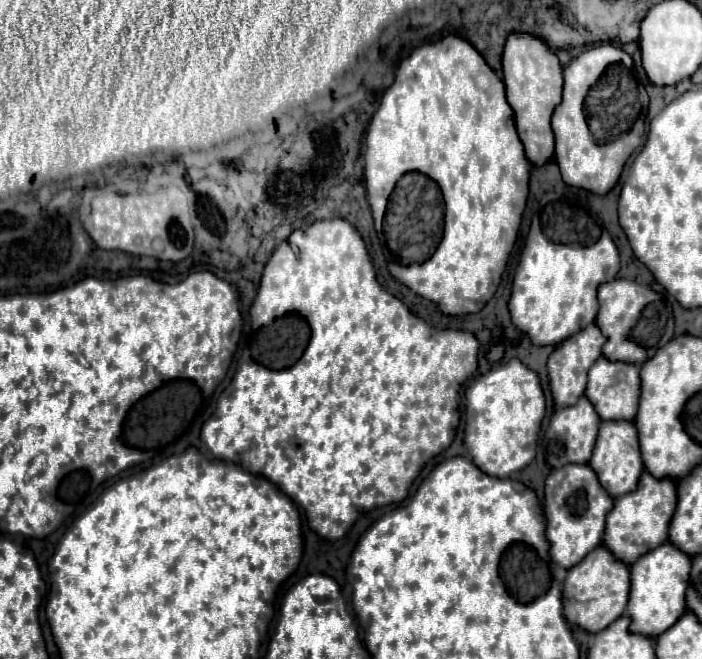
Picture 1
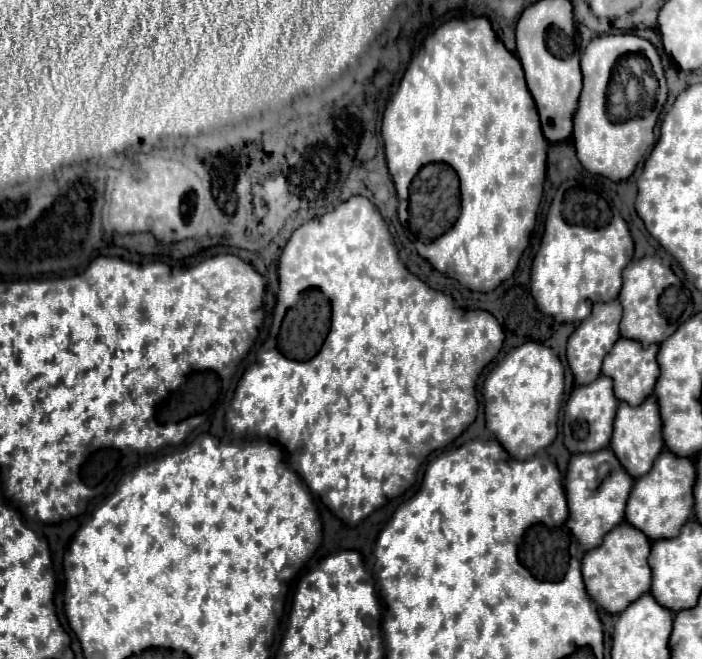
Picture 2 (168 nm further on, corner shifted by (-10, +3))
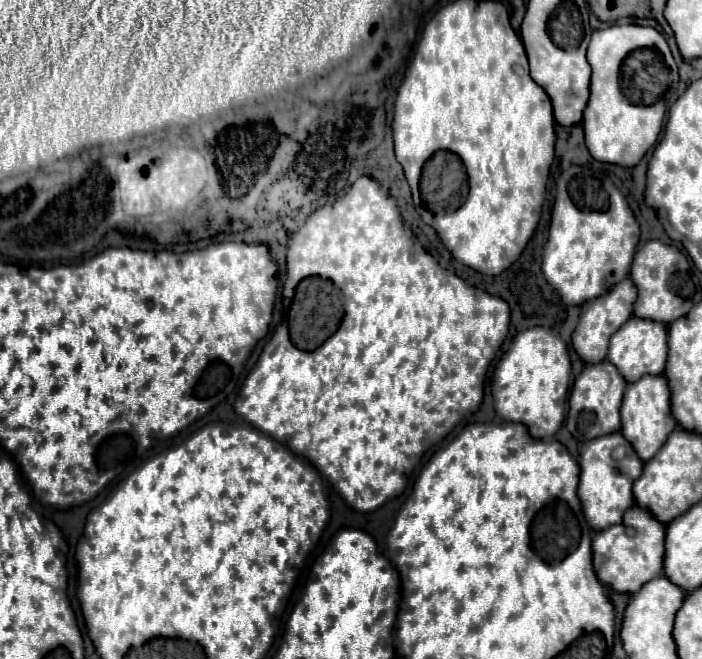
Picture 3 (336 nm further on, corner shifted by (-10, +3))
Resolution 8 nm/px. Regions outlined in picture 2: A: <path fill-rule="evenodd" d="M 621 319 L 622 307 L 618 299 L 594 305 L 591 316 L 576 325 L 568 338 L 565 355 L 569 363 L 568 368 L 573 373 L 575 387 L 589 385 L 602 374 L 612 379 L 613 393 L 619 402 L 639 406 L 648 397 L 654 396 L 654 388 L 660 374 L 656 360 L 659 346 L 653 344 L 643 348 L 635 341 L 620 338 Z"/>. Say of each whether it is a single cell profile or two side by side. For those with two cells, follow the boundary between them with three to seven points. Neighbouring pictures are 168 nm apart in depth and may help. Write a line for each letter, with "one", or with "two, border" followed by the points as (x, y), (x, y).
A: two, border (620, 338), (603, 357), (600, 368), (601, 373)

